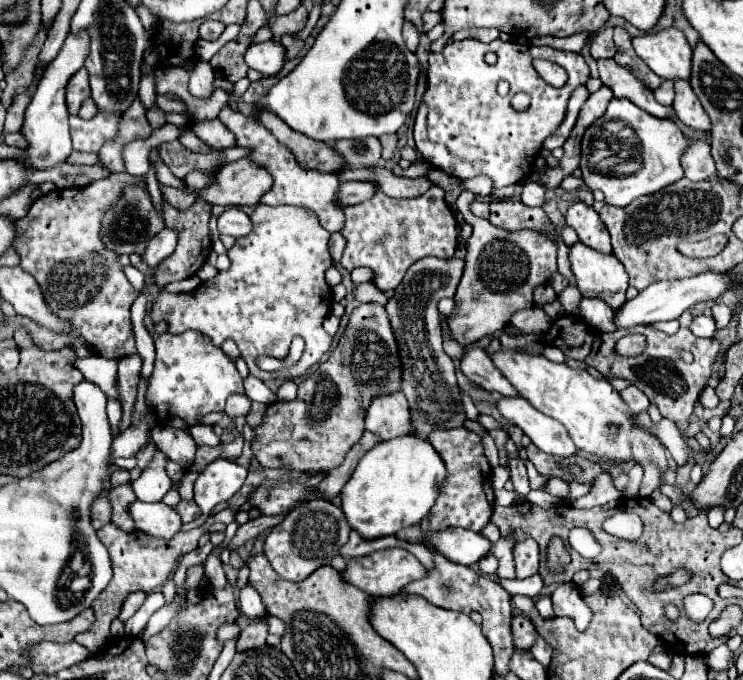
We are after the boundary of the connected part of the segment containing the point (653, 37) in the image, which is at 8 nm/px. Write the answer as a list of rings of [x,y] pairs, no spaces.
[[[677,28],[651,32],[633,38],[637,56],[663,80],[689,80],[691,76],[691,46],[685,34]]]

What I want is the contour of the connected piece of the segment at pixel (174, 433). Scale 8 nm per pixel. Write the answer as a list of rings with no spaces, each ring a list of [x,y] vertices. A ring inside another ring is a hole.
[[[155,426],[151,430],[151,438],[161,452],[165,452],[173,462],[183,468],[189,468],[195,458],[197,444],[185,428],[175,426]]]

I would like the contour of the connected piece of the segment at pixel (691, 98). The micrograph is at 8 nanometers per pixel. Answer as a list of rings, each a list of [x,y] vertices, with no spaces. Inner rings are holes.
[[[675,82],[673,110],[685,126],[701,132],[711,132],[711,120],[703,110],[701,102],[695,98],[695,92],[689,82]]]

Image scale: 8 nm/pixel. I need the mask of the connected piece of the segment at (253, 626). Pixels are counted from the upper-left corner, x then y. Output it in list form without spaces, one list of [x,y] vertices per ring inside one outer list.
[[[269,614],[257,618],[247,628],[241,630],[241,636],[239,636],[239,642],[237,642],[237,650],[249,650],[249,648],[257,648],[257,646],[265,644],[267,618],[269,618]]]

